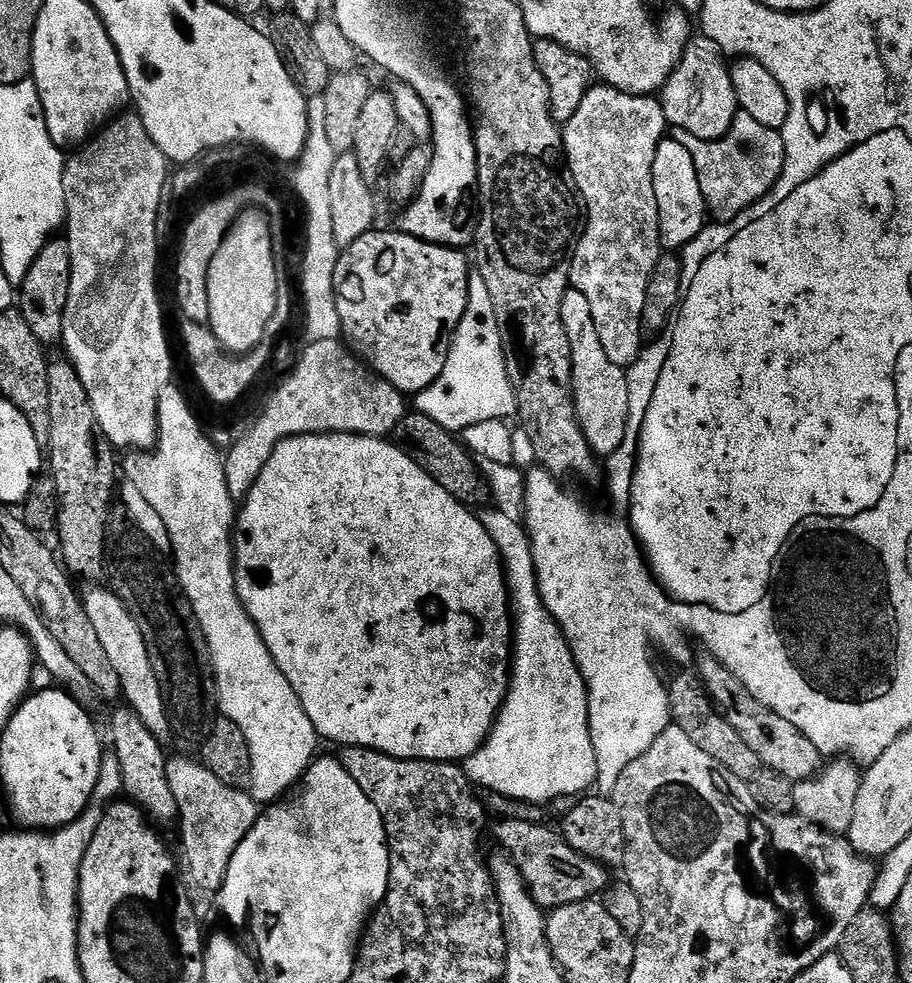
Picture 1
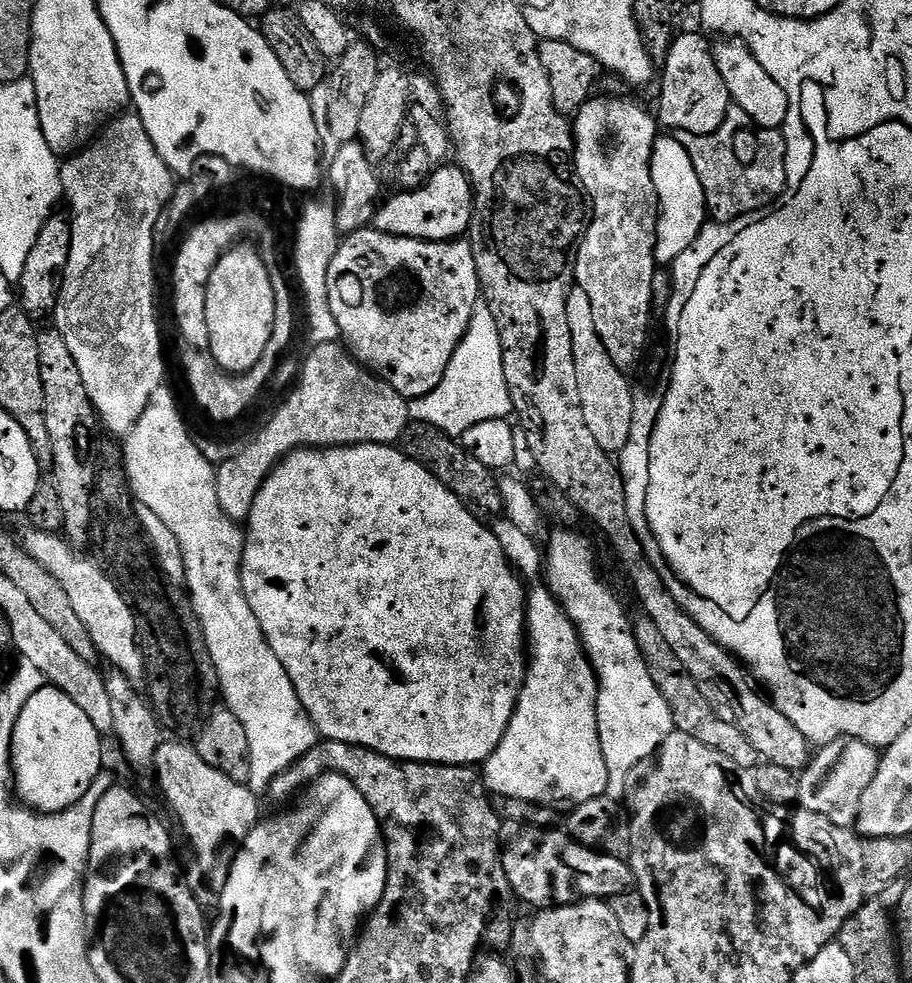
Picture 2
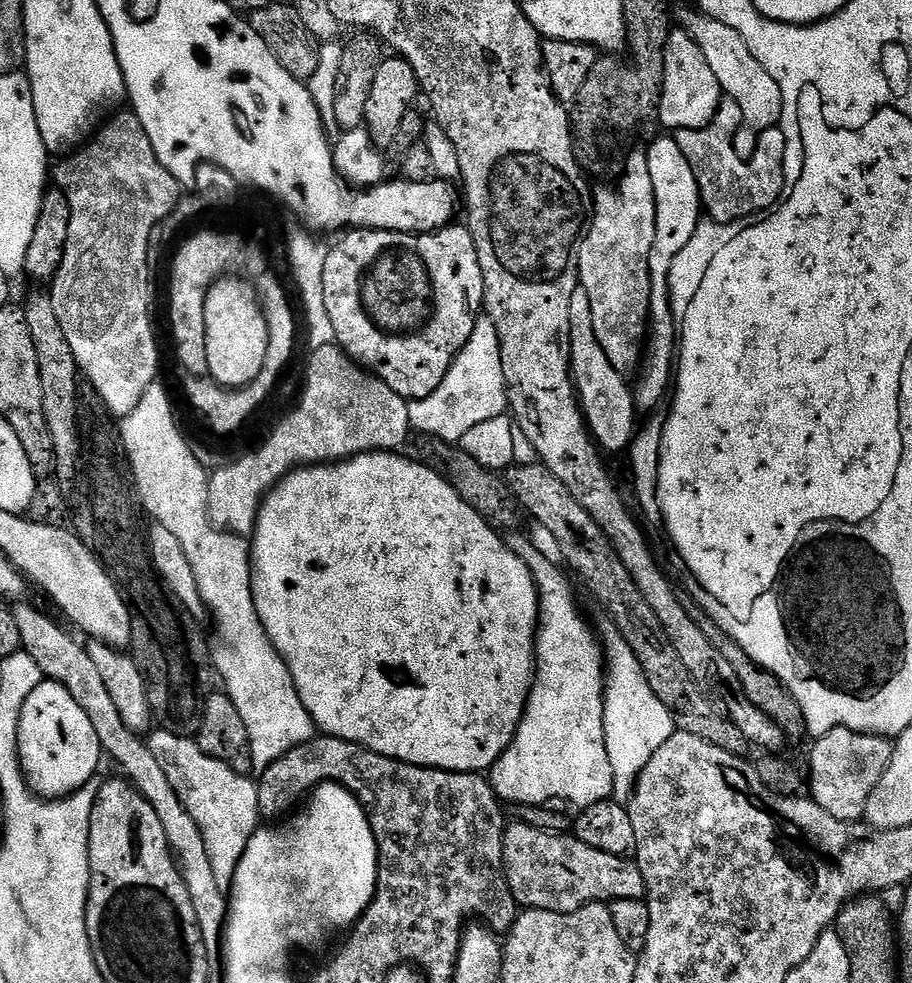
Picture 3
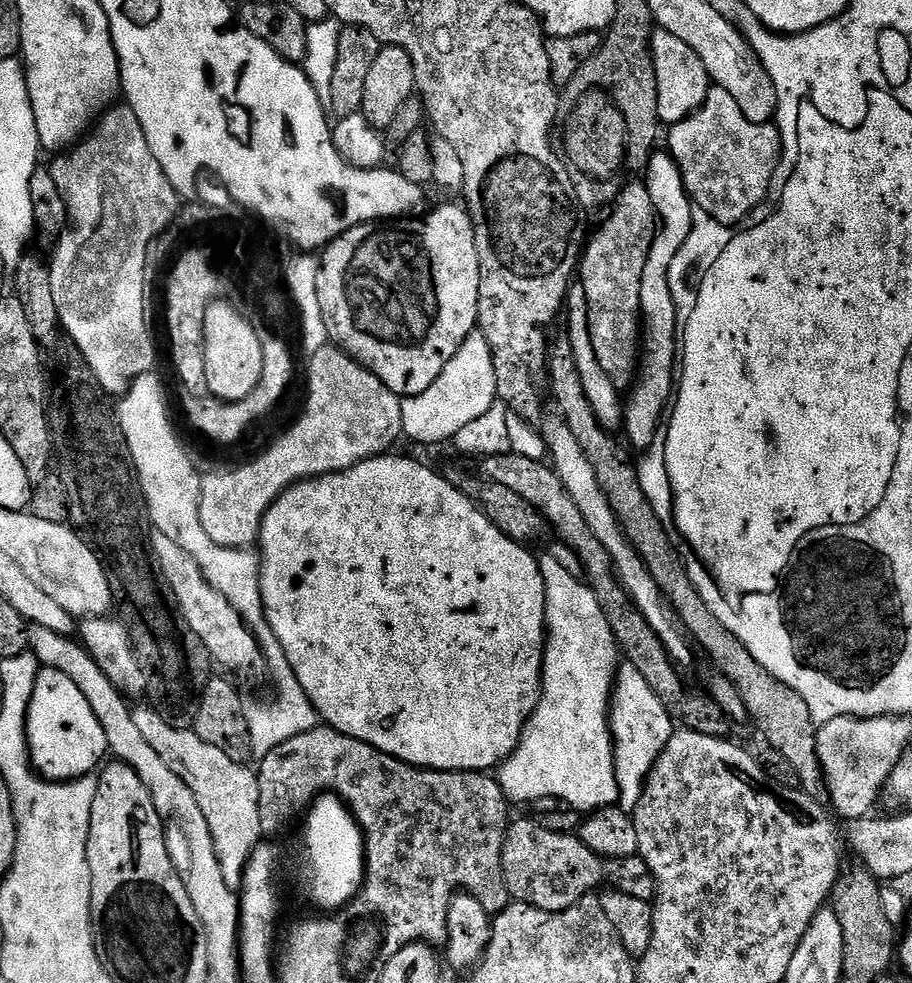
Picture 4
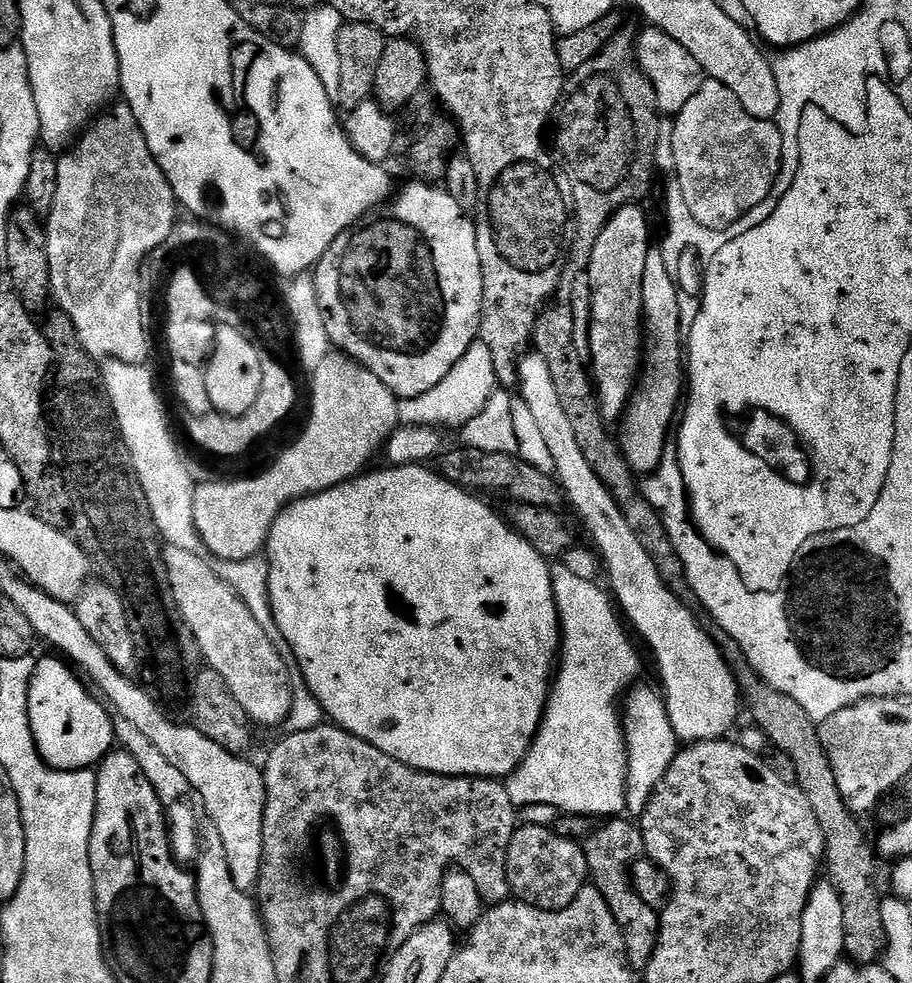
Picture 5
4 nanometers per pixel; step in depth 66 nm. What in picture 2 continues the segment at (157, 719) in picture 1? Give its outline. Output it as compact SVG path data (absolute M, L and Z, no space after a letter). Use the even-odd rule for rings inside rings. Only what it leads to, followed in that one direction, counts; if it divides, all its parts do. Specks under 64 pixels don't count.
M28 530L22 539L22 547L34 562L38 562L66 590L66 598L70 598L70 606L74 606L74 614L78 614L82 626L90 634L97 653L112 663L115 671L126 674L133 682L145 679L144 651L140 649L140 640L136 637L134 614L126 602L126 598L116 587L116 581L104 573L95 559L79 556L77 549L69 544L63 535L55 532L37 532Z

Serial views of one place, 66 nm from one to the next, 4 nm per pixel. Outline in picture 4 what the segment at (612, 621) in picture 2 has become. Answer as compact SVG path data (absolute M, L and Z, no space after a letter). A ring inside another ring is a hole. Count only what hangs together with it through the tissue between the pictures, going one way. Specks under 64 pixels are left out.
M621 663L610 701L610 727L616 754L616 777L618 778L618 807L629 814L636 811L644 793L644 781L652 773L662 750L670 742L674 721L666 706L650 690L646 678L638 674L633 664Z

